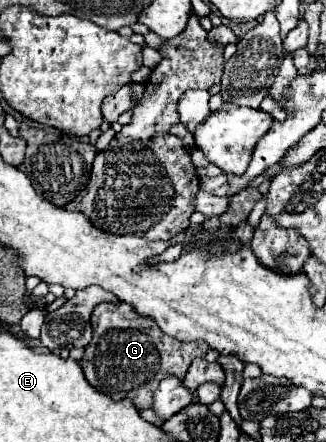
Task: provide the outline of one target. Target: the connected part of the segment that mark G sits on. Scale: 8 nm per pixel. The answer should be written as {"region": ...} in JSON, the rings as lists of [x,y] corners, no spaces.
{"region":[[[99,303],[91,313],[93,339],[85,347],[85,357],[81,359],[87,381],[115,401],[129,397],[137,409],[153,407],[153,393],[159,381],[169,375],[183,379],[191,361],[195,357],[205,357],[209,351],[202,340],[177,341],[155,325],[157,323],[151,319],[135,315],[127,303]]]}

